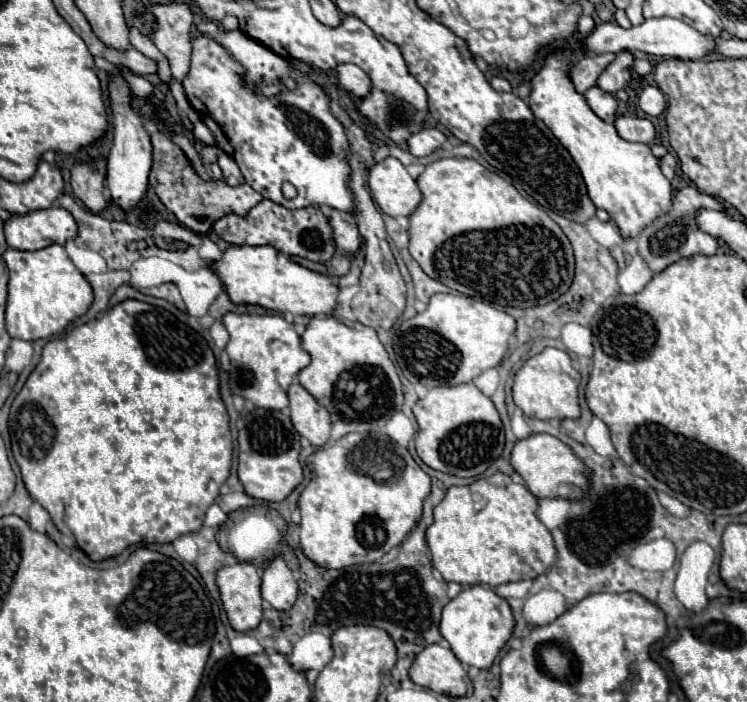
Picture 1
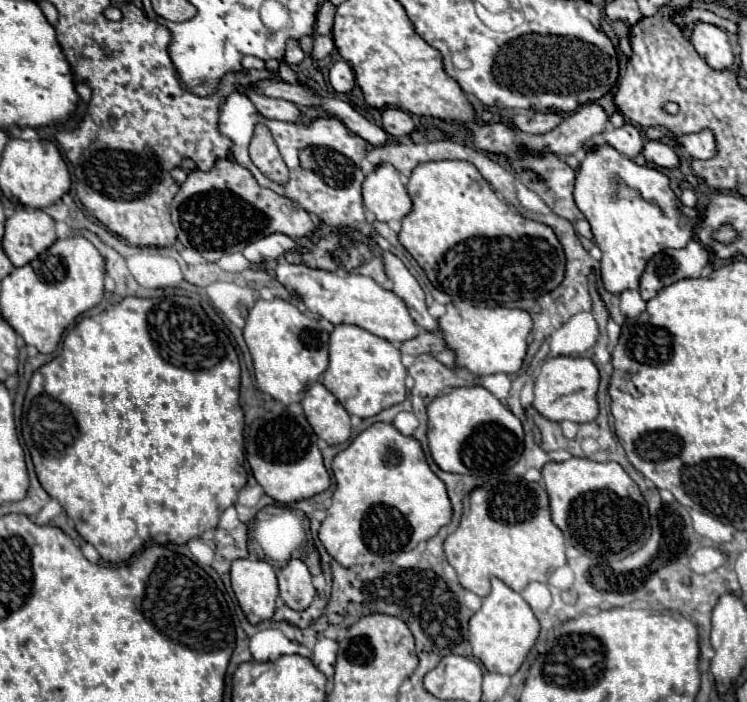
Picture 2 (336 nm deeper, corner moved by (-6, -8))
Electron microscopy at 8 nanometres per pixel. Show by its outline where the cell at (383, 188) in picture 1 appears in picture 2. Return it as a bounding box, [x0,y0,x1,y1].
[363,164,413,222]

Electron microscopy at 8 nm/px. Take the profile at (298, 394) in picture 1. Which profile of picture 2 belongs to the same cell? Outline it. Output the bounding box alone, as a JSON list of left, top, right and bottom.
[301,382,351,446]

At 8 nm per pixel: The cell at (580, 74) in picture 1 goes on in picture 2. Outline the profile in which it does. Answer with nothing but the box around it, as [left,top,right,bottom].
[513,110,563,134]

